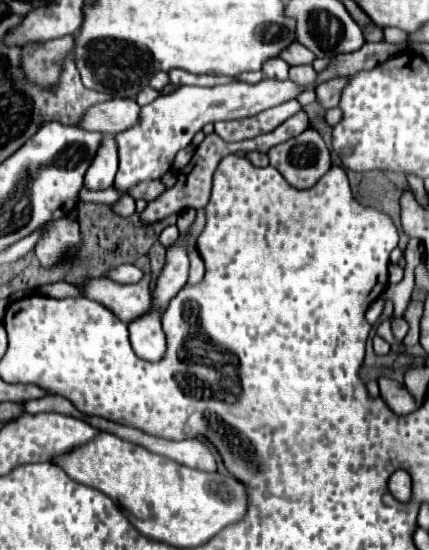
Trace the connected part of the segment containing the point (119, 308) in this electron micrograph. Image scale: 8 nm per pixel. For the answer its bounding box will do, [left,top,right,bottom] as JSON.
[84,274,152,324]

